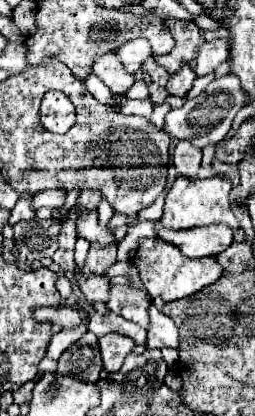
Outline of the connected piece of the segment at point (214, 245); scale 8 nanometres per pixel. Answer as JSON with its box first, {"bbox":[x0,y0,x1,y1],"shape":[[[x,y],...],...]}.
{"bbox":[155,222,233,258],"shape":[[[155,222],[155,232],[159,240],[177,246],[187,258],[217,256],[233,242],[231,228],[223,224],[211,224],[195,230],[167,230],[161,222]]]}

